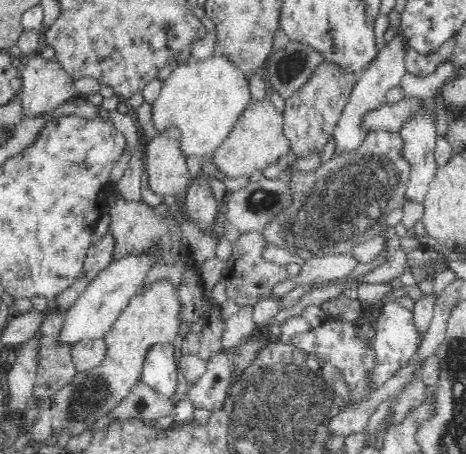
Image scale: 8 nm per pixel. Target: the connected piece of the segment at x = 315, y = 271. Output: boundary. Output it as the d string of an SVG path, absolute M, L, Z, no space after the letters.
M349 252L347 254L335 254L327 256L312 256L301 265L301 271L290 277L290 275L272 286L269 298L282 301L281 298L291 293L298 287L309 284L321 284L331 280L347 278L359 264L355 257Z

